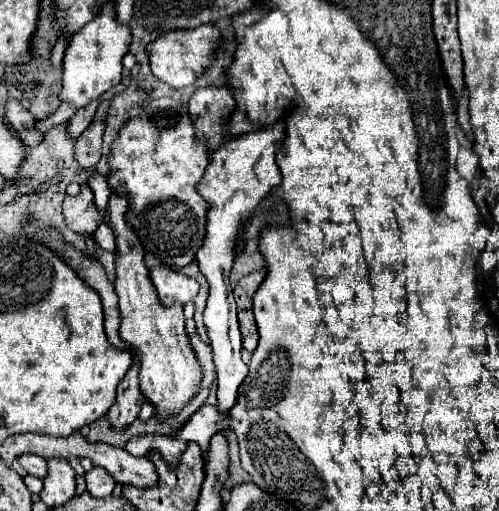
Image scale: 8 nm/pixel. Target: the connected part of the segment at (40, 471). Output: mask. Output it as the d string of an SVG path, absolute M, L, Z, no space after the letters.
M27 453L27 455L21 455L21 457L19 457L19 463L21 463L21 467L23 467L29 475L35 475L35 477L39 477L39 479L45 479L45 475L47 475L47 461L45 461L43 457Z

